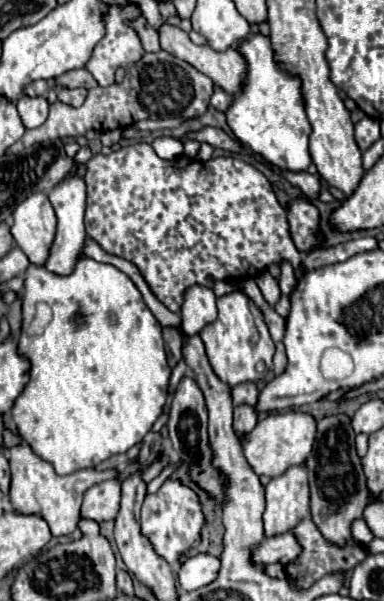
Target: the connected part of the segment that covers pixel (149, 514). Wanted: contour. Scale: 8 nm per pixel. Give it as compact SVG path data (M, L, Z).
M168 479L154 495L146 495L146 499L142 503L142 535L150 541L154 551L160 557L164 557L170 565L176 565L182 555L186 555L190 549L194 549L200 543L202 527L204 527L204 513L202 513L202 505L198 501L198 495L194 489L190 489L188 485L184 485L178 479Z

